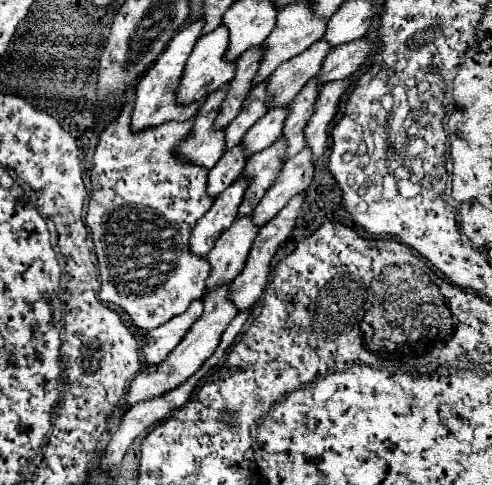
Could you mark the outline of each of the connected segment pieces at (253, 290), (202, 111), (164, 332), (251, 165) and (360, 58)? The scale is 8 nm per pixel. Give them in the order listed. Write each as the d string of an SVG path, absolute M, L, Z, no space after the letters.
M297 194L293 200L289 200L289 204L271 220L267 222L259 234L257 234L257 240L253 242L253 248L249 250L249 260L245 262L245 268L243 272L237 276L237 280L233 280L233 284L229 284L229 298L233 298L233 304L235 308L239 308L237 312L249 312L253 308L253 304L259 300L259 296L263 294L263 288L267 284L267 276L269 276L269 264L271 264L271 258L273 254L277 252L279 244L291 234L291 230L295 228L295 218L299 214L299 208L301 208L301 198L303 194Z
M227 84L221 90L213 92L199 108L193 122L193 136L189 136L189 140L185 140L185 144L177 148L177 156L181 156L181 160L189 160L189 164L201 164L203 168L211 170L217 164L217 160L223 156L225 132L215 130L213 122L225 94L227 94Z
M195 300L181 316L169 320L169 324L161 324L161 328L149 330L141 346L145 366L161 364L169 356L169 352L183 340L185 332L193 326L193 322L201 316L201 312L203 312L203 302Z
M279 138L271 148L253 154L247 160L241 176L249 176L249 180L253 180L253 184L249 184L249 188L245 190L245 200L241 202L237 218L249 216L253 212L253 208L259 204L259 200L263 198L263 194L267 192L267 188L273 184L273 180L277 178L277 174L283 166L283 160L281 160L283 152L285 152L285 140Z
M359 38L349 44L333 48L325 56L321 70L317 72L317 80L321 84L329 84L333 80L341 80L341 78L351 76L375 52L375 48L377 46L367 42L365 38Z

